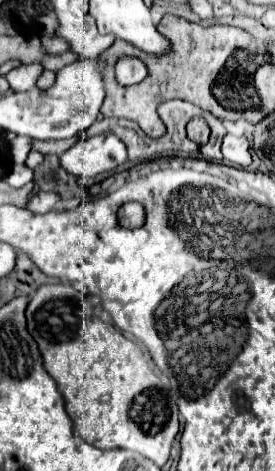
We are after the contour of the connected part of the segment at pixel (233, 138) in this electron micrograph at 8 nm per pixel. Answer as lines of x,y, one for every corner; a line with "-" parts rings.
229,132
223,138
223,156
227,164
239,168
247,168
253,162
249,140
243,134
235,134
235,132

